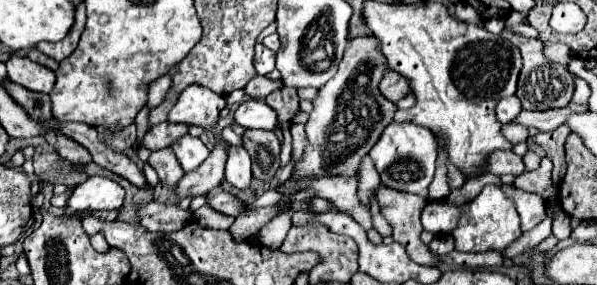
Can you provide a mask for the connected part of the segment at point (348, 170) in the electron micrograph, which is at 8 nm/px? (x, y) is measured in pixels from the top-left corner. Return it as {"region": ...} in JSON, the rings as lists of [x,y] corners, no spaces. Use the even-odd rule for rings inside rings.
{"region":[[[357,38],[347,46],[337,74],[317,92],[317,98],[313,100],[313,110],[305,124],[309,144],[291,172],[293,182],[321,176],[349,178],[359,172],[363,156],[367,156],[367,152],[375,146],[383,128],[397,112],[395,104],[385,100],[377,90],[385,70],[387,60],[377,38]]]}

